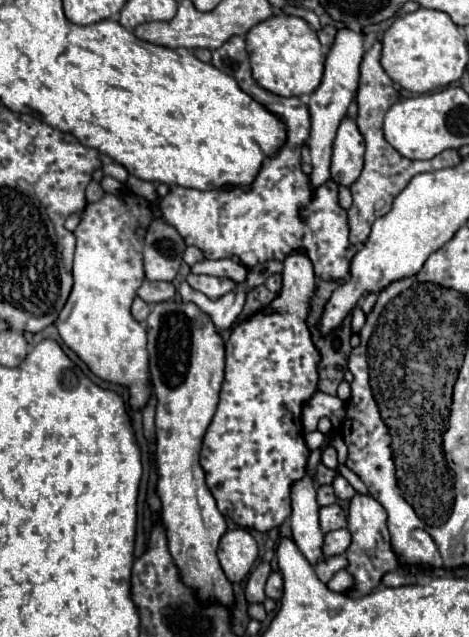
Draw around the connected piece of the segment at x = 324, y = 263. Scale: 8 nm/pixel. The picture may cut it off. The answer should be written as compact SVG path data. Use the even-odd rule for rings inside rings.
M235 35L229 41L225 41L219 49L213 51L213 61L217 69L223 73L231 75L237 79L239 87L249 93L255 101L263 103L269 111L277 113L285 123L287 123L287 141L283 149L277 153L277 157L265 159L261 173L257 175L251 191L241 191L241 189L221 189L221 191L197 191L197 189L185 189L185 187L171 187L169 195L161 199L161 211L163 219L171 223L181 237L185 239L187 245L195 245L205 253L205 259L225 259L225 257L239 257L241 263L251 269L257 263L265 263L269 259L283 261L285 255L289 255L293 249L307 249L309 259L313 261L315 275L319 279L331 281L331 279L345 279L349 275L349 263L357 249L349 243L349 227L347 227L347 211L341 209L337 201L337 183L327 181L317 189L313 195L309 189L309 177L301 171L301 147L305 145L309 137L309 111L307 107L297 99L297 97L279 97L273 95L271 91L263 89L257 85L257 81L251 77L251 67L249 67L249 55L245 51L245 39Z

